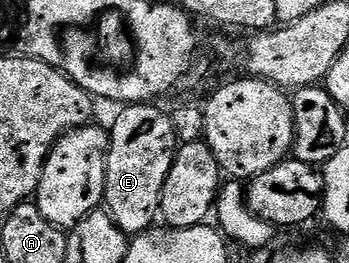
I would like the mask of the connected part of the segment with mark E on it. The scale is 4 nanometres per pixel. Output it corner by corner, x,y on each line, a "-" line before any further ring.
152,102
121,107
108,137
104,204
116,225
130,238
149,231
157,223
162,186
166,186
166,174
170,174
178,147
171,115
156,107
160,106

